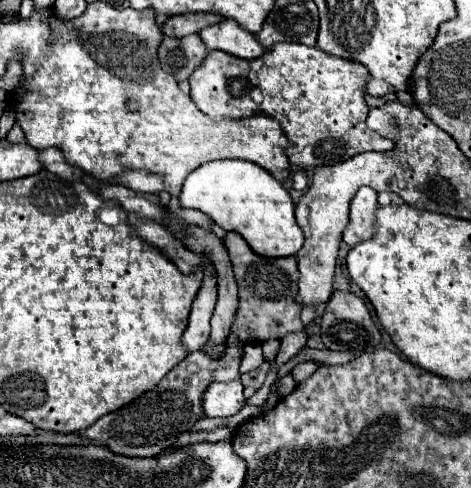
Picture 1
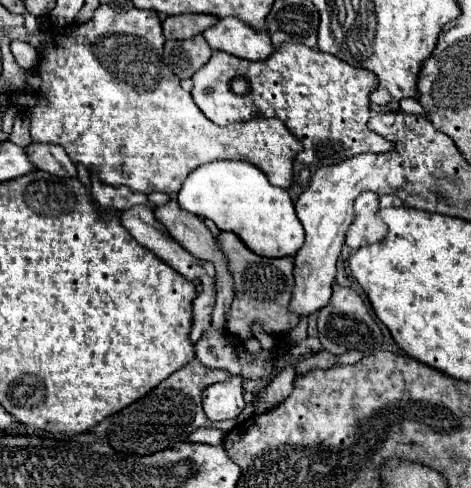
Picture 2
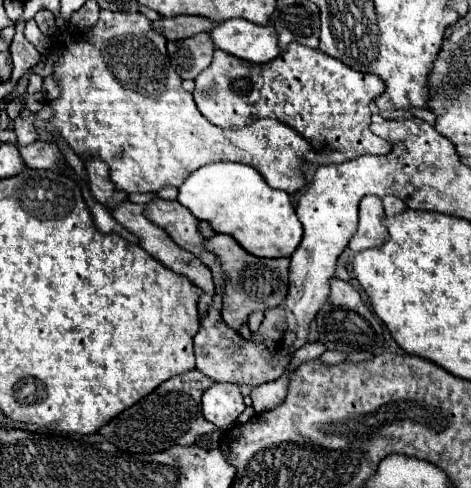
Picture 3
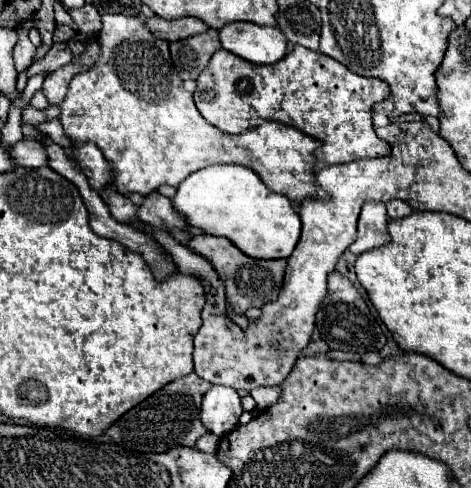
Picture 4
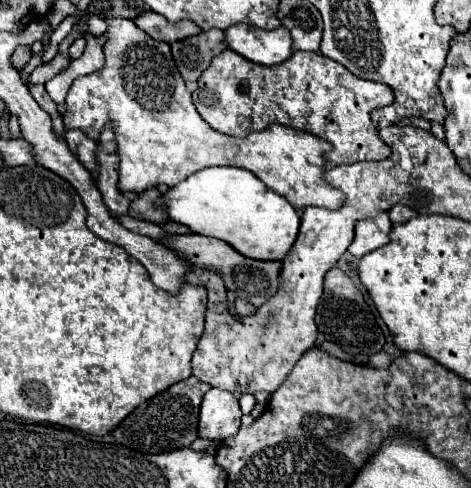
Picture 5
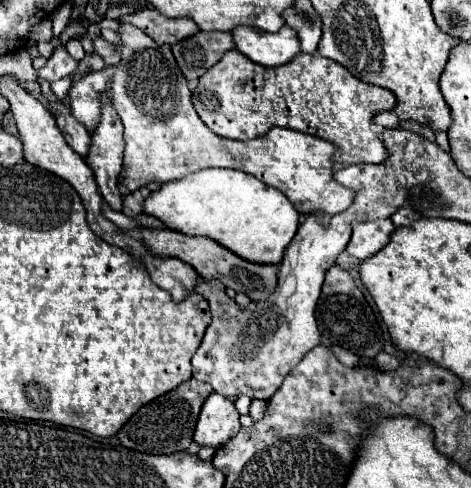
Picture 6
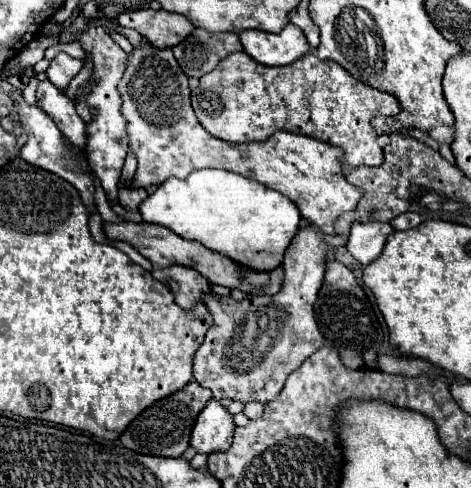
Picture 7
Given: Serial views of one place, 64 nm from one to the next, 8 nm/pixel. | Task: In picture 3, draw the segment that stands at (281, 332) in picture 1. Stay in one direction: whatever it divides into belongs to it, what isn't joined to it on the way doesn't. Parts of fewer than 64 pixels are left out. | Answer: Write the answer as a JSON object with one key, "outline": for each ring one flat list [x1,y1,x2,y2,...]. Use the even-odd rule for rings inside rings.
{"outline":[[214,234,212,238,204,240,204,248,208,248,208,252,216,254,216,258,222,264,222,272,226,278,226,292,224,292,224,322,230,328,240,328,242,324,246,324,248,314,254,310,264,310,264,308,272,308,278,306,288,292,288,258,256,258,252,254,248,254,232,236,226,234]]}

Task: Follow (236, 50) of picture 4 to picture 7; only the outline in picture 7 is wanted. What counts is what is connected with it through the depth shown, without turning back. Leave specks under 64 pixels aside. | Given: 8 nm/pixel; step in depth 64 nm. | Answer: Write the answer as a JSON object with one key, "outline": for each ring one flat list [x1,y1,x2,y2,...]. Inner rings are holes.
{"outline":[[288,24,278,34,268,34,260,30,240,32,244,52,264,66,286,66,310,52,308,40,300,28]]}

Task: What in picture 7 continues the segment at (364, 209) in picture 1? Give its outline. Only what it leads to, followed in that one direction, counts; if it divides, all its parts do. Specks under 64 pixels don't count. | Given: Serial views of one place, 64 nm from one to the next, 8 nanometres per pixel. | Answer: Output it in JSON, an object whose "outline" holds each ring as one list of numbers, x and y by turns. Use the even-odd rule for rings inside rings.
{"outline":[[354,222,346,248,362,266,368,266,382,254,386,238,392,232,394,230,388,222]]}

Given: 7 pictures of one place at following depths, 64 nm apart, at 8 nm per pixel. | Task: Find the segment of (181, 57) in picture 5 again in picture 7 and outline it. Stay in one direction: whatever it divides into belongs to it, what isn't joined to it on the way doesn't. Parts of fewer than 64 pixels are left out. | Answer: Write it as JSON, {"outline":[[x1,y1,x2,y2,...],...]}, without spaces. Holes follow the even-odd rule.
{"outline":[[196,28,184,42,174,46,174,56,188,78,200,78,214,70,216,64,242,50,240,38,234,32,208,32]]}

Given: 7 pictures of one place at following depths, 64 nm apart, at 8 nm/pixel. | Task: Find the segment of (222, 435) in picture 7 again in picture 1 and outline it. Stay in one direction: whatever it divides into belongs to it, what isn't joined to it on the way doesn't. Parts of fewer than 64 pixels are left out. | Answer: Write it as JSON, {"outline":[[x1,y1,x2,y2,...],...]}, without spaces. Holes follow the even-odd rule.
{"outline":[[245,344,244,354,240,364,240,374,254,370,264,362,260,344],[240,380,234,382,212,382,202,396,204,414,210,418,230,418,242,410,246,398]]}

